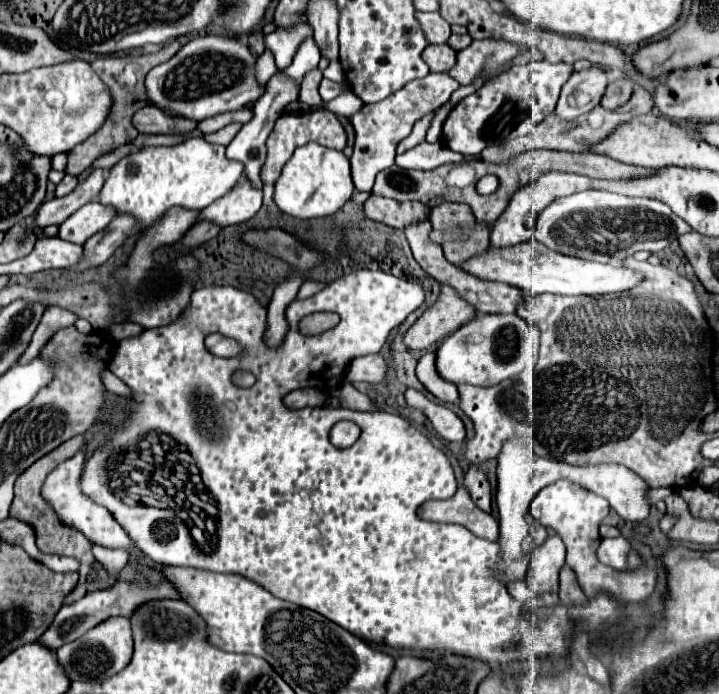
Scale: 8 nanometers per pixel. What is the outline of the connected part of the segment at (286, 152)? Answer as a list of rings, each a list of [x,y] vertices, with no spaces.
[[[317,110],[317,112],[283,112],[277,122],[273,132],[267,138],[267,160],[261,168],[261,180],[263,184],[275,184],[277,178],[281,176],[281,170],[285,162],[291,158],[293,150],[307,144],[307,142],[317,142],[321,146],[333,148],[333,150],[343,150],[347,146],[345,130],[341,122],[335,118],[335,114],[327,110]]]

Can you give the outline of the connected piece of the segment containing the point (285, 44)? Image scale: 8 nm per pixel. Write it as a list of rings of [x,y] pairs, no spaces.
[[[297,24],[293,28],[277,28],[273,34],[265,36],[265,48],[271,50],[277,70],[283,70],[291,64],[299,44],[307,36],[311,36],[309,24]]]

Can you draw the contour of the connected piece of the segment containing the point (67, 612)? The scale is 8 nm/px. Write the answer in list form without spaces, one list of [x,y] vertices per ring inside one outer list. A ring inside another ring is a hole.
[[[165,578],[159,584],[155,584],[155,586],[151,586],[151,584],[139,586],[139,584],[133,584],[133,582],[127,582],[127,580],[115,580],[115,584],[111,588],[87,592],[81,600],[77,600],[77,602],[73,602],[69,606],[63,606],[57,612],[53,624],[47,628],[47,632],[39,638],[39,642],[43,646],[51,648],[51,650],[57,650],[63,644],[69,644],[69,642],[77,640],[81,634],[85,634],[87,630],[91,630],[95,624],[105,622],[107,618],[113,618],[113,616],[131,618],[131,614],[139,606],[143,606],[143,604],[147,604],[151,600],[165,600],[165,598],[173,598],[173,600],[179,600],[181,598],[181,594],[175,590],[175,586],[171,582],[167,582]]]

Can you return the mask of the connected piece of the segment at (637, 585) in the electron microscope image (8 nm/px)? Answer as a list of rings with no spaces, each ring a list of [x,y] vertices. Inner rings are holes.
[[[557,480],[547,488],[543,488],[539,496],[535,496],[535,500],[531,502],[531,514],[537,522],[541,522],[545,528],[553,528],[563,538],[567,546],[567,564],[575,570],[579,586],[583,588],[585,596],[591,596],[597,590],[609,590],[615,596],[619,594],[621,600],[627,598],[627,602],[631,604],[631,602],[647,600],[653,594],[657,586],[657,570],[647,560],[643,560],[641,568],[637,570],[617,572],[611,570],[609,566],[603,566],[595,556],[595,550],[601,542],[599,524],[609,514],[609,502],[605,498],[597,496],[591,490],[587,492],[587,488],[571,480]]]

